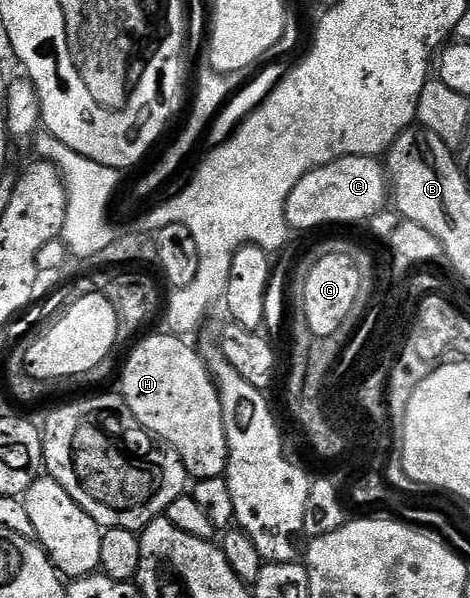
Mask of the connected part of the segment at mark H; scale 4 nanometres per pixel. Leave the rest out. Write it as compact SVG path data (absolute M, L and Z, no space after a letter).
M158 334L132 349L123 367L121 398L143 430L179 455L192 480L223 475L227 470L227 437L215 380L202 354L194 351L186 338Z

